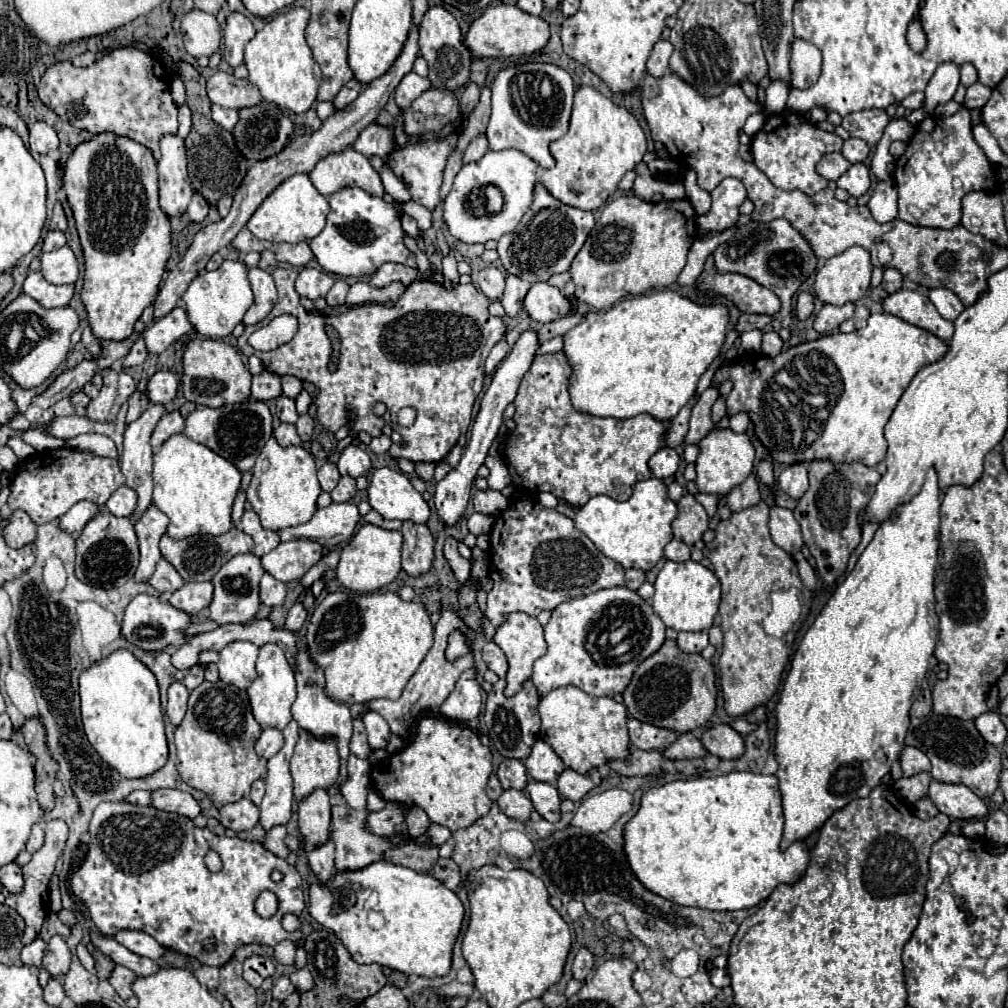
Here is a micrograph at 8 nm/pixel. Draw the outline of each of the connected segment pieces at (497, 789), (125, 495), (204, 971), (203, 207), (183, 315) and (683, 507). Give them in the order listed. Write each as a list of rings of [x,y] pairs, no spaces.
[[[494,773],[489,778],[486,791],[487,791],[488,797],[491,799],[492,802],[495,802],[500,797],[503,791],[499,780]]]
[[[121,485],[111,497],[109,501],[105,503],[105,507],[115,515],[115,517],[129,517],[133,511],[135,511],[135,505],[137,505],[137,493],[127,487],[127,485]]]
[[[201,965],[201,967],[195,971],[195,977],[197,977],[197,981],[199,981],[203,987],[207,987],[209,991],[217,989],[217,985],[219,985],[219,969],[217,969],[217,967]]]
[[[195,193],[191,203],[189,203],[189,209],[187,209],[187,215],[191,217],[191,221],[203,221],[207,217],[207,211],[209,211],[209,203],[207,199],[201,195],[201,193]]]
[[[175,307],[171,313],[155,321],[145,333],[145,343],[149,353],[163,353],[169,345],[173,345],[177,339],[187,335],[193,329],[193,325],[187,319],[187,311],[183,307]]]
[[[685,493],[681,497],[681,501],[677,503],[677,509],[679,509],[679,513],[673,521],[675,539],[679,539],[691,547],[709,529],[709,517],[707,517],[703,505],[691,493]]]

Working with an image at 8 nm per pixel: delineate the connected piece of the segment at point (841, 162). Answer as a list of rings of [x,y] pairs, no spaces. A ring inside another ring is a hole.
[[[827,153],[827,155],[817,163],[817,173],[823,175],[825,179],[837,181],[843,173],[847,173],[849,167],[851,167],[851,163],[849,163],[841,153]]]

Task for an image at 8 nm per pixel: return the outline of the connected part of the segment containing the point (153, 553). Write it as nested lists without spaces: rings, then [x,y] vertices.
[[[151,505],[145,513],[141,513],[139,521],[135,523],[139,549],[141,549],[135,581],[147,581],[153,575],[155,565],[161,559],[159,539],[165,535],[167,525],[169,525],[169,517],[163,511],[159,511],[155,505]]]

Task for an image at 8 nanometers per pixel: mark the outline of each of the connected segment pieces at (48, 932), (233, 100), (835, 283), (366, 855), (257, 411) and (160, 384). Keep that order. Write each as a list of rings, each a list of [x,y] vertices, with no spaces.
[[[49,913],[43,927],[41,927],[41,939],[49,941],[53,935],[61,935],[67,937],[69,935],[69,927],[63,925],[63,921],[59,921],[59,917],[55,913]]]
[[[217,71],[207,79],[207,95],[211,103],[227,109],[251,107],[261,101],[259,89],[249,79],[237,79],[231,73]]]
[[[849,247],[825,261],[815,277],[815,295],[823,303],[845,305],[859,301],[869,291],[871,255],[863,247]]]
[[[345,797],[331,799],[333,827],[331,839],[335,841],[335,869],[361,869],[373,861],[381,859],[381,853],[391,847],[391,843],[379,835],[371,835],[361,827],[361,819],[369,813],[353,811],[347,807]]]
[[[249,399],[237,405],[225,405],[219,409],[197,407],[185,419],[185,435],[201,445],[207,445],[211,451],[231,461],[239,471],[249,471],[259,457],[265,441],[273,435],[271,413],[269,407],[257,399]]]
[[[159,371],[151,377],[149,385],[147,385],[147,395],[151,399],[151,403],[161,403],[167,405],[175,399],[177,395],[177,387],[181,383],[181,375],[173,373],[173,371]]]

